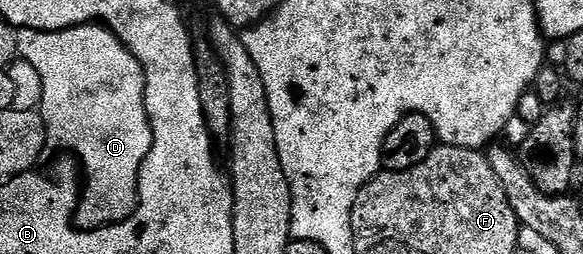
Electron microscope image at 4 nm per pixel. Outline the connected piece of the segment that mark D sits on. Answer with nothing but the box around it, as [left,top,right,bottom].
[16,22,153,232]

